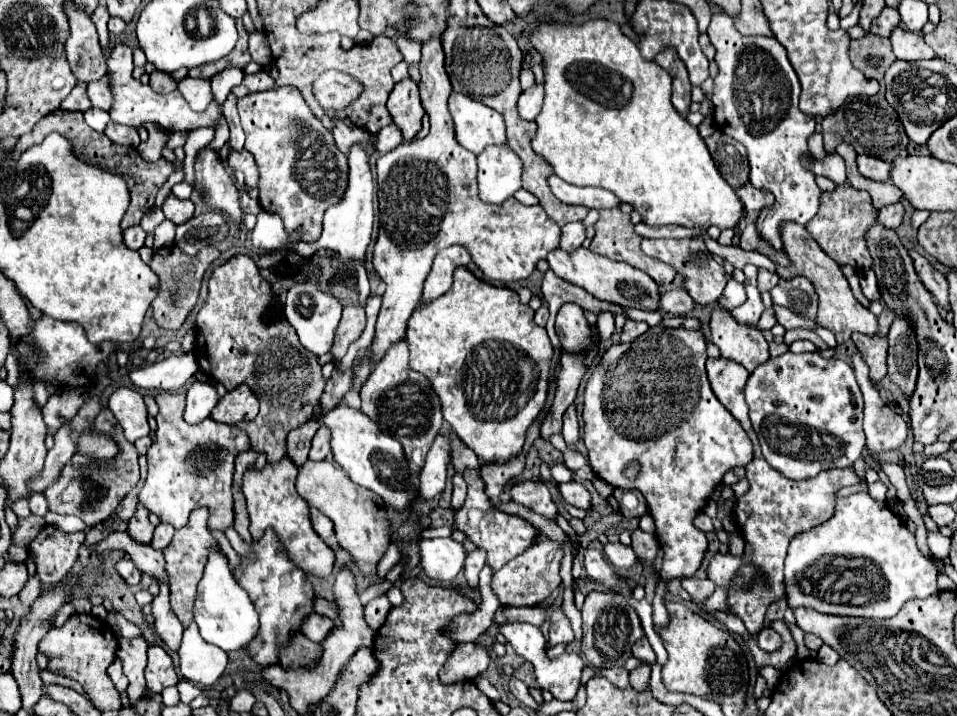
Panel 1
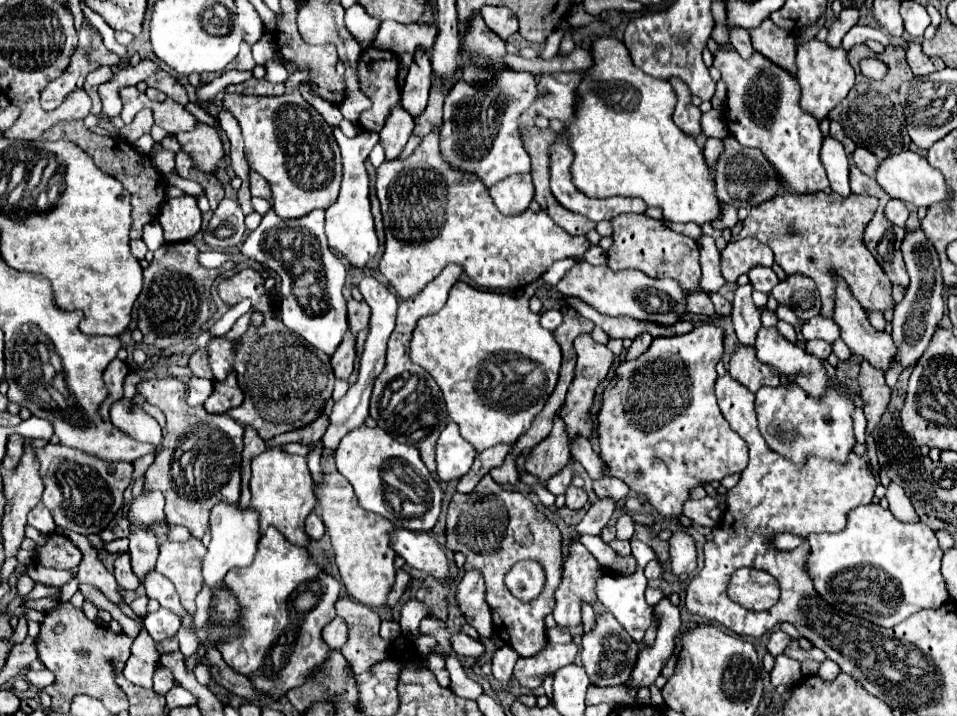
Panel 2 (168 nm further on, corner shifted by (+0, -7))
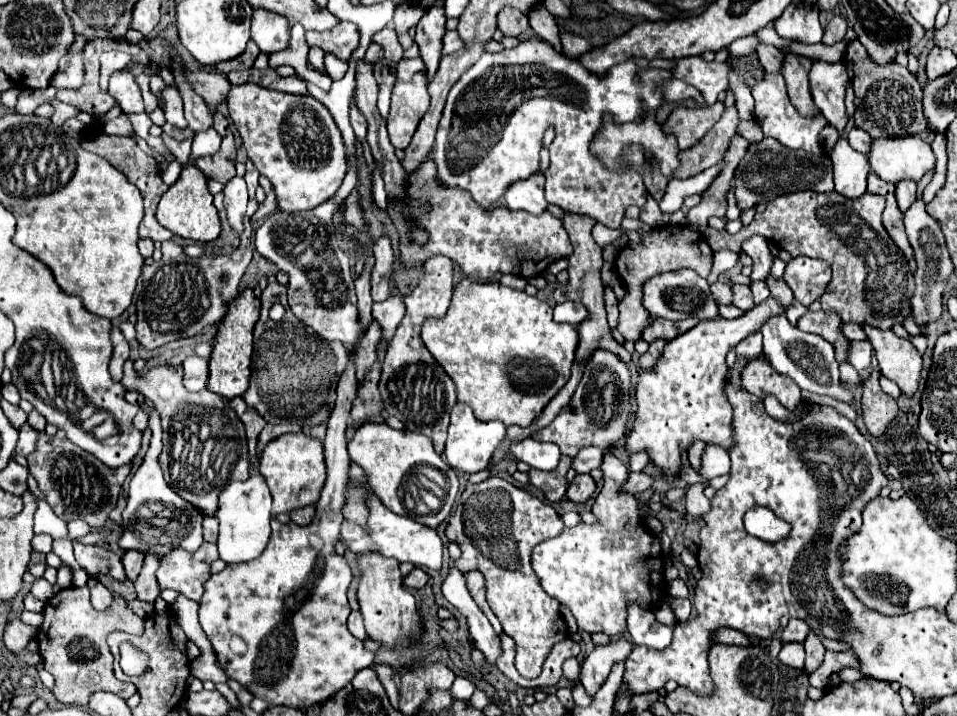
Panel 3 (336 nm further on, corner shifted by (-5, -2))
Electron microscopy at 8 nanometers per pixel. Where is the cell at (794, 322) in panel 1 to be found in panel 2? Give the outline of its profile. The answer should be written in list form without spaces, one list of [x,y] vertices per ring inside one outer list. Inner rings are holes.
[[[814,316],[812,320],[804,322],[804,326],[800,328],[804,340],[812,340],[812,338],[822,338],[828,342],[834,342],[840,338],[840,328],[834,320],[824,318],[824,316]]]

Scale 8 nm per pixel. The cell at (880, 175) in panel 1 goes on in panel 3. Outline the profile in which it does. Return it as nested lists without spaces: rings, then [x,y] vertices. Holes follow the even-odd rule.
[[[853,127],[851,131],[849,131],[849,143],[851,143],[851,147],[855,149],[855,151],[861,151],[861,153],[869,153],[869,143],[873,143],[873,139],[869,137],[869,135],[865,135],[865,131],[863,129],[857,129],[857,127]]]

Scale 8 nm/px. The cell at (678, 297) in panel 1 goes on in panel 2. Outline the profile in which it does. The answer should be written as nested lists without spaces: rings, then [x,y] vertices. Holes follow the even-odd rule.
[[[692,292],[688,296],[688,312],[690,314],[714,314],[714,304],[710,300],[710,294]]]

